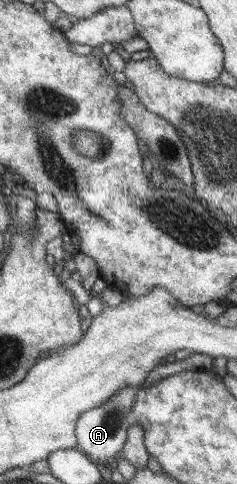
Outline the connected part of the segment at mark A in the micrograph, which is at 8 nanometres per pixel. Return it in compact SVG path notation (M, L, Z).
M124 386L120 391L114 393L102 404L94 408L87 409L86 412L78 416L74 423L74 438L77 442L76 449L86 454L98 463L107 465L110 457L119 457L127 437L127 429L135 423L132 406L135 403L136 387Z

